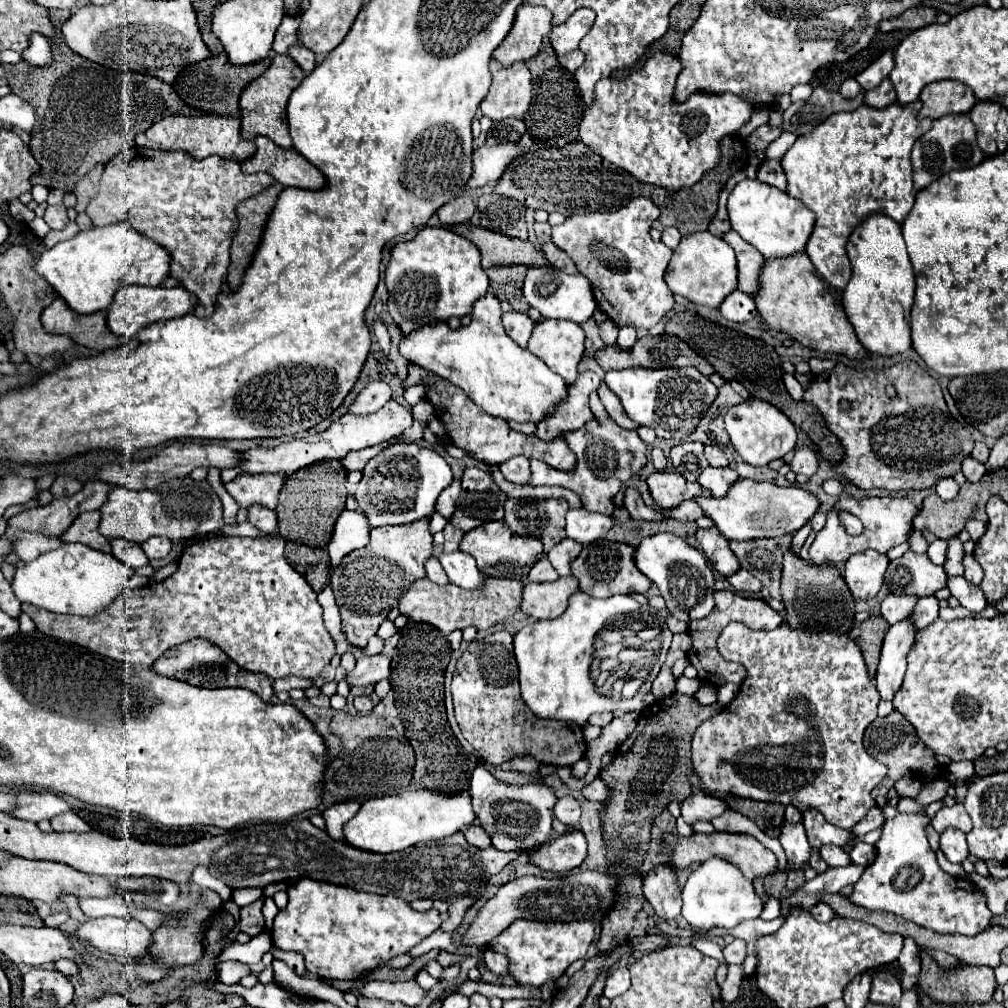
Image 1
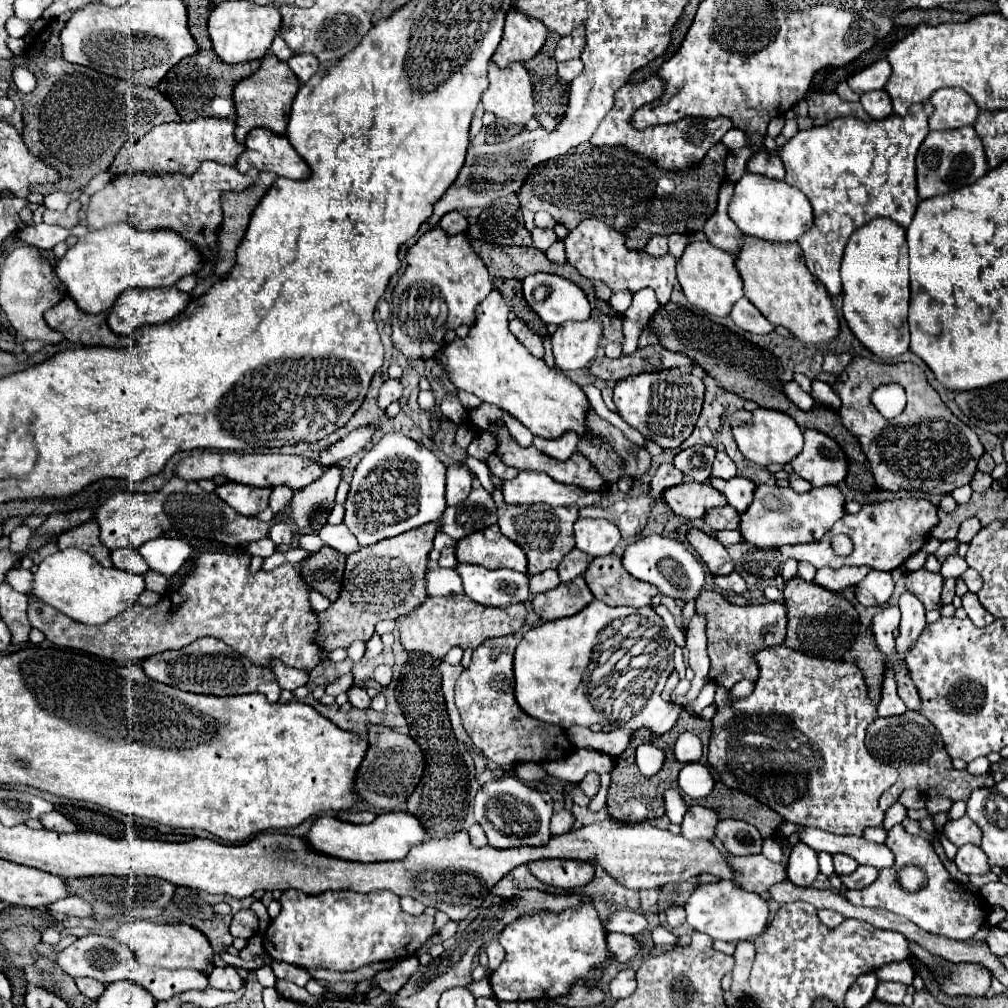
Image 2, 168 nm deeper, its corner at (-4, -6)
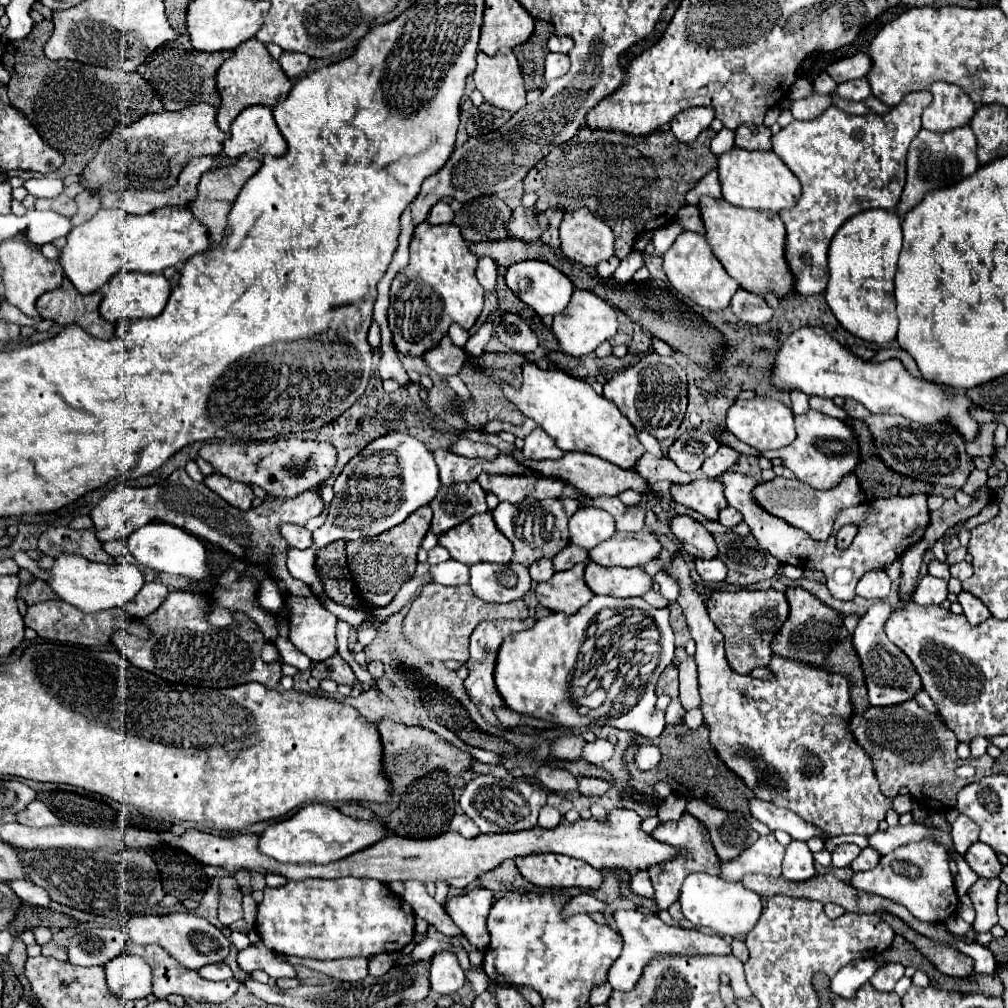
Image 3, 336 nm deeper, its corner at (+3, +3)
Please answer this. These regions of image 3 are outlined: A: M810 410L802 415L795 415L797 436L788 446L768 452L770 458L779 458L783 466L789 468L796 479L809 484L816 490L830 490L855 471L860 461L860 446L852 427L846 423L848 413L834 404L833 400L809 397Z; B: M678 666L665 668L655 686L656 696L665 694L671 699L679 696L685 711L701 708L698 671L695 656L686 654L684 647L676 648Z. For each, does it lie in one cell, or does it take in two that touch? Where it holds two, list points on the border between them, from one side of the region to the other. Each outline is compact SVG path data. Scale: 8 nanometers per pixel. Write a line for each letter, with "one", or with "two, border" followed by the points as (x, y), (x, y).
A: two, border (810, 409), (822, 411), (827, 415), (844, 421)
B: two, border (677, 666), (678, 681), (679, 695)

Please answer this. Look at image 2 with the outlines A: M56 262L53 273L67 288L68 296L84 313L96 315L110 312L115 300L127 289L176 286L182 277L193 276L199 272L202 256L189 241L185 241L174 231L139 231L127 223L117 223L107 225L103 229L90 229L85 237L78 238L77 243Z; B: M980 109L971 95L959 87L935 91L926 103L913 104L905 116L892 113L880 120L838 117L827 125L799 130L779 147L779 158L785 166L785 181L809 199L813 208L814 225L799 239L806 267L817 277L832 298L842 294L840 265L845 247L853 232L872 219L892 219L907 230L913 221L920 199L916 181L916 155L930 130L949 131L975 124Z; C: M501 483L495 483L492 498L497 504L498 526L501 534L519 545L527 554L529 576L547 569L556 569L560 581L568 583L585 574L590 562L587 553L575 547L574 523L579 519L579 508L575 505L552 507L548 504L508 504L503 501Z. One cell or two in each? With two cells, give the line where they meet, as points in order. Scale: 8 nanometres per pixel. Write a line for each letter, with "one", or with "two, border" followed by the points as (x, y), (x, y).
A: one
B: two, border (927, 102), (933, 107), (927, 119), (930, 129)
C: two, border (574, 546), (559, 561), (556, 570)

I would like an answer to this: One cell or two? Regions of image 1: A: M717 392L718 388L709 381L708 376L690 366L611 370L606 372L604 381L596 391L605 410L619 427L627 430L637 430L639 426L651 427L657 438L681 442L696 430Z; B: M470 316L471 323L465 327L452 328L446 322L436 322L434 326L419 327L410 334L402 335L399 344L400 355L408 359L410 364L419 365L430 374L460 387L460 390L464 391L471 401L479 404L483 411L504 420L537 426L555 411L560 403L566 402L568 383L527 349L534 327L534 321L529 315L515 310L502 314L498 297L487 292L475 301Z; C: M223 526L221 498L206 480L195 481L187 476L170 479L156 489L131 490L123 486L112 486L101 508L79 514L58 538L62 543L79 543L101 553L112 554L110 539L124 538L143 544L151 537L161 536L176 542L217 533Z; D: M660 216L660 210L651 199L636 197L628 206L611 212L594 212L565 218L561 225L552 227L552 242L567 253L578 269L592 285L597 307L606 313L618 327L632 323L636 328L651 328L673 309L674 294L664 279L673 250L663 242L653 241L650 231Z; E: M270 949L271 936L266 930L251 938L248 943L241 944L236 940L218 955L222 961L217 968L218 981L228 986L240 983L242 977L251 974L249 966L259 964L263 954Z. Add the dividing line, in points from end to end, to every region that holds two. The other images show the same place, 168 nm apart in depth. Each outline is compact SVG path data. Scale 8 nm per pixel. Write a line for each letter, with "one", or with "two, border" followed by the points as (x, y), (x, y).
A: two, border (604, 381), (619, 400), (624, 412), (640, 425)
B: two, border (502, 314), (501, 321), (504, 329), (522, 347), (526, 348)
C: two, border (98, 510), (100, 518), (97, 529), (109, 540)
D: one
E: two, border (222, 962), (228, 959), (239, 960), (250, 965)

